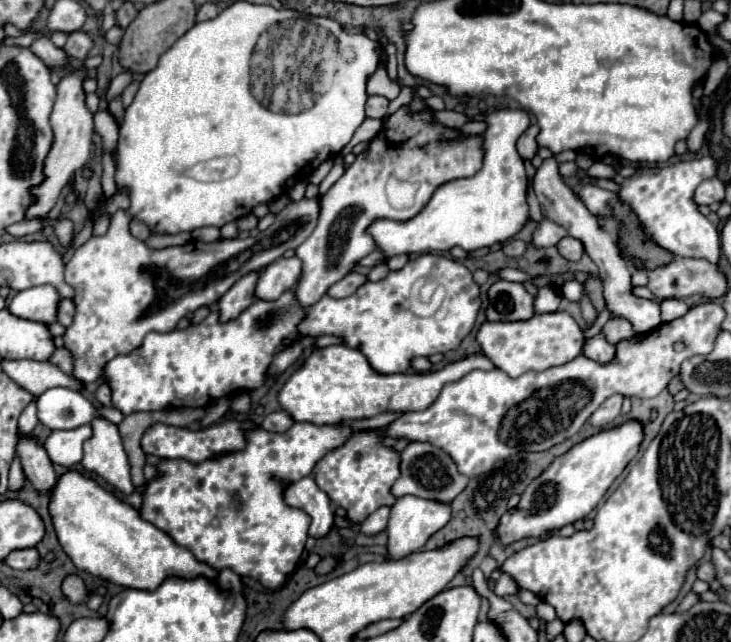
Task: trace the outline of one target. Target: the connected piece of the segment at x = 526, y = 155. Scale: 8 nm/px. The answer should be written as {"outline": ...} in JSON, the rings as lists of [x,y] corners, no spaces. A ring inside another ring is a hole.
{"outline":[[[533,123],[517,141],[517,151],[523,159],[531,161],[535,155],[537,155],[537,149],[539,149],[539,143],[535,143],[535,135],[539,135],[539,127]]]}

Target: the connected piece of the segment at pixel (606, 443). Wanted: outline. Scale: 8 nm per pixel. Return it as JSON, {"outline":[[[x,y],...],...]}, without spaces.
{"outline":[[[629,419],[613,429],[605,429],[573,445],[565,455],[557,457],[537,479],[533,479],[523,491],[519,505],[501,517],[497,539],[509,545],[515,539],[541,537],[547,531],[561,529],[567,523],[585,519],[603,499],[611,483],[623,473],[627,463],[639,453],[641,441],[643,423]]]}

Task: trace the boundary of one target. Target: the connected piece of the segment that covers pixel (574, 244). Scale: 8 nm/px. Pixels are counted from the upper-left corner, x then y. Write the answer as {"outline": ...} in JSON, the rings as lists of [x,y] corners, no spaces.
{"outline":[[[565,237],[559,241],[557,245],[559,253],[569,259],[569,261],[579,261],[583,255],[585,255],[585,247],[583,243],[579,243],[579,239],[571,239],[571,237]]]}

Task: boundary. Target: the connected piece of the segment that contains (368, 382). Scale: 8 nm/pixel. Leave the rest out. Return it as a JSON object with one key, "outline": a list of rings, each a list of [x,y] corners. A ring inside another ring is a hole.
{"outline":[[[331,345],[315,349],[305,365],[289,377],[279,393],[279,403],[285,411],[291,413],[295,421],[309,421],[315,425],[371,419],[383,411],[423,411],[439,397],[439,391],[447,383],[459,381],[475,369],[495,369],[495,365],[491,363],[491,359],[487,359],[487,355],[471,353],[459,361],[445,365],[439,371],[381,375],[369,365],[367,357],[361,351],[347,345]]]}

